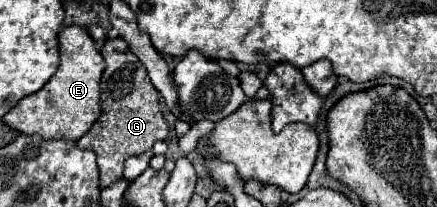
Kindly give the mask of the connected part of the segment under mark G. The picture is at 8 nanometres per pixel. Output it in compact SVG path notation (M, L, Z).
M109 38L101 48L101 56L107 64L101 76L101 116L91 130L77 140L77 148L95 152L101 178L99 188L103 190L123 178L123 162L127 158L139 156L151 150L157 140L167 138L167 122L159 110L159 92L151 84L145 66L127 50L125 42Z

